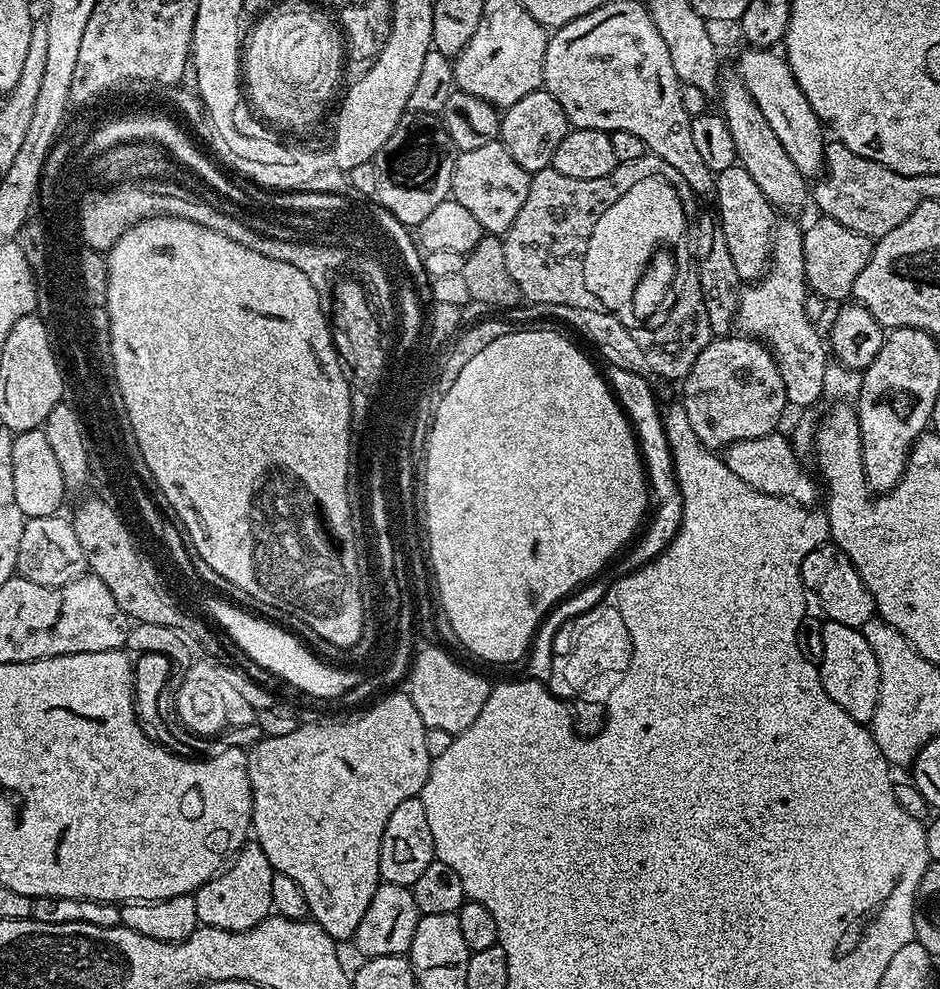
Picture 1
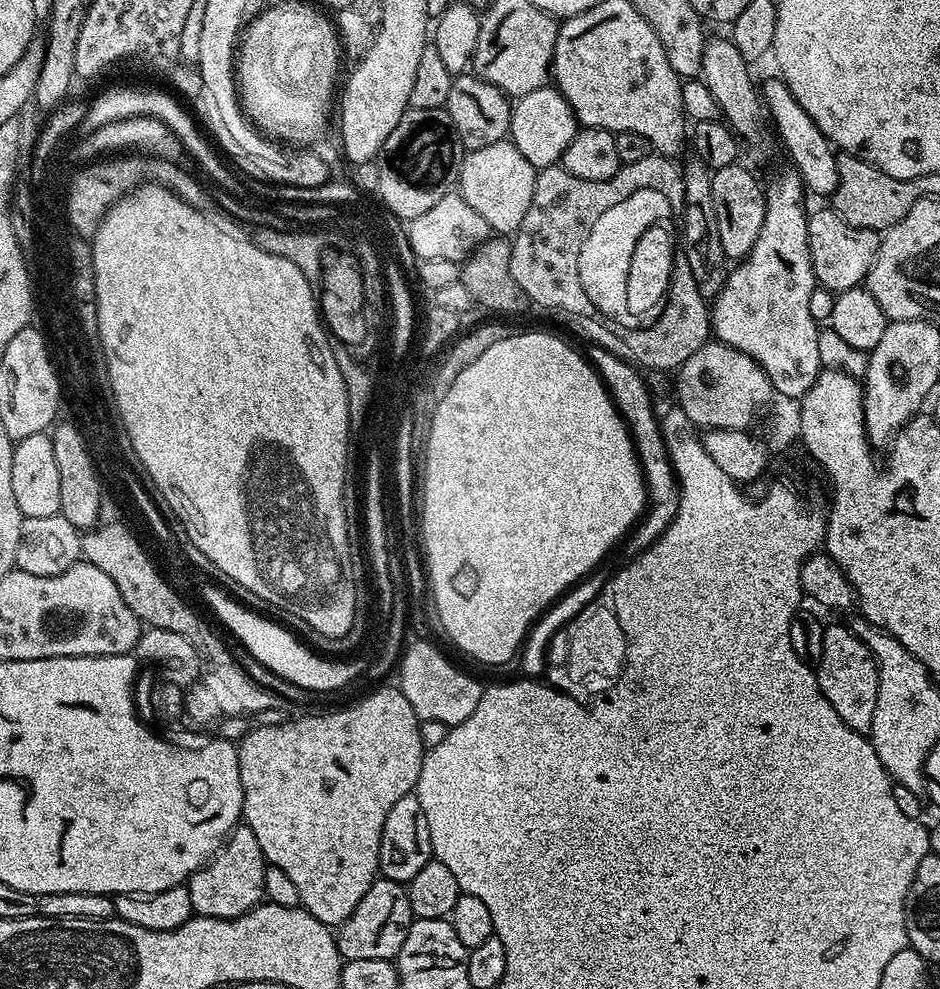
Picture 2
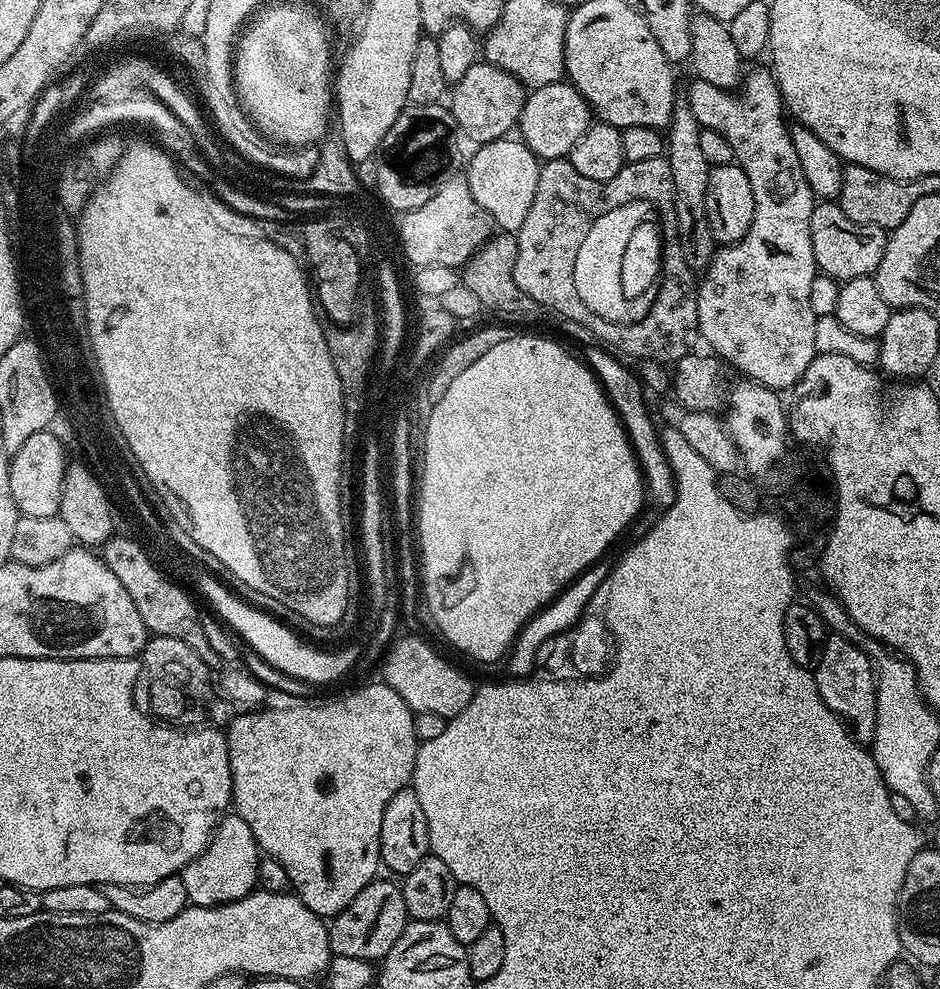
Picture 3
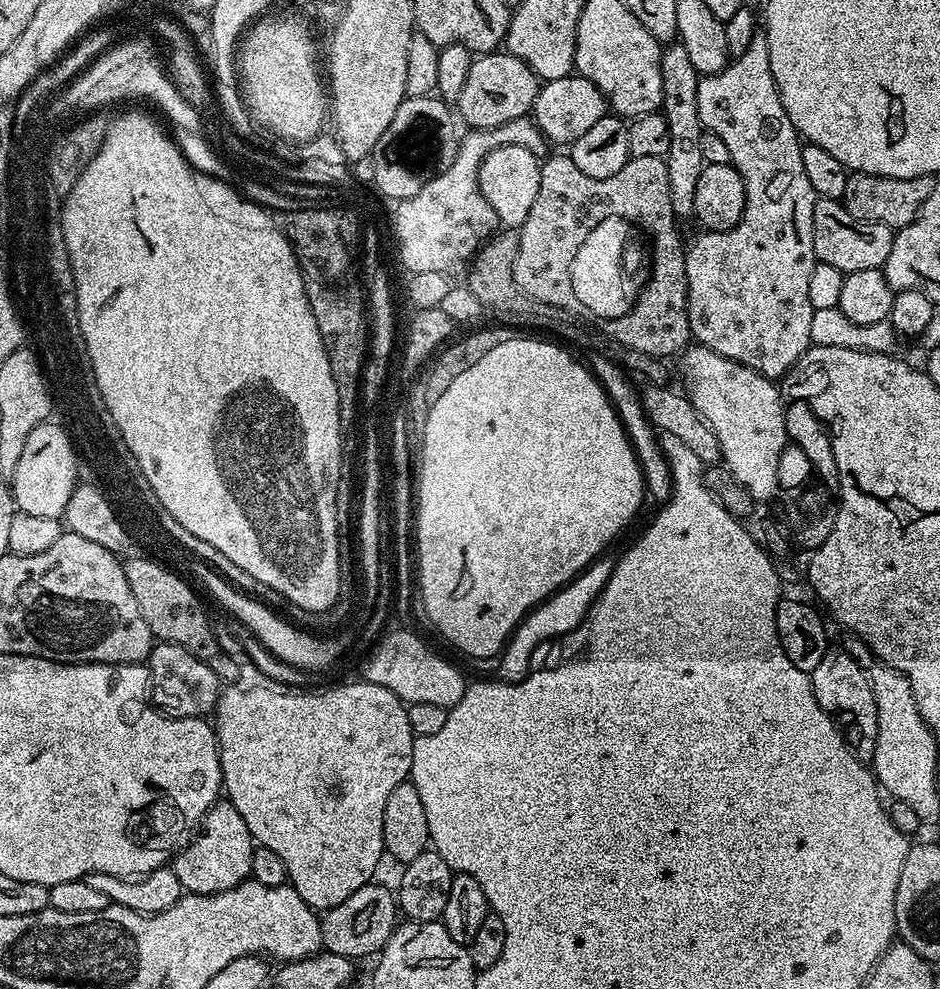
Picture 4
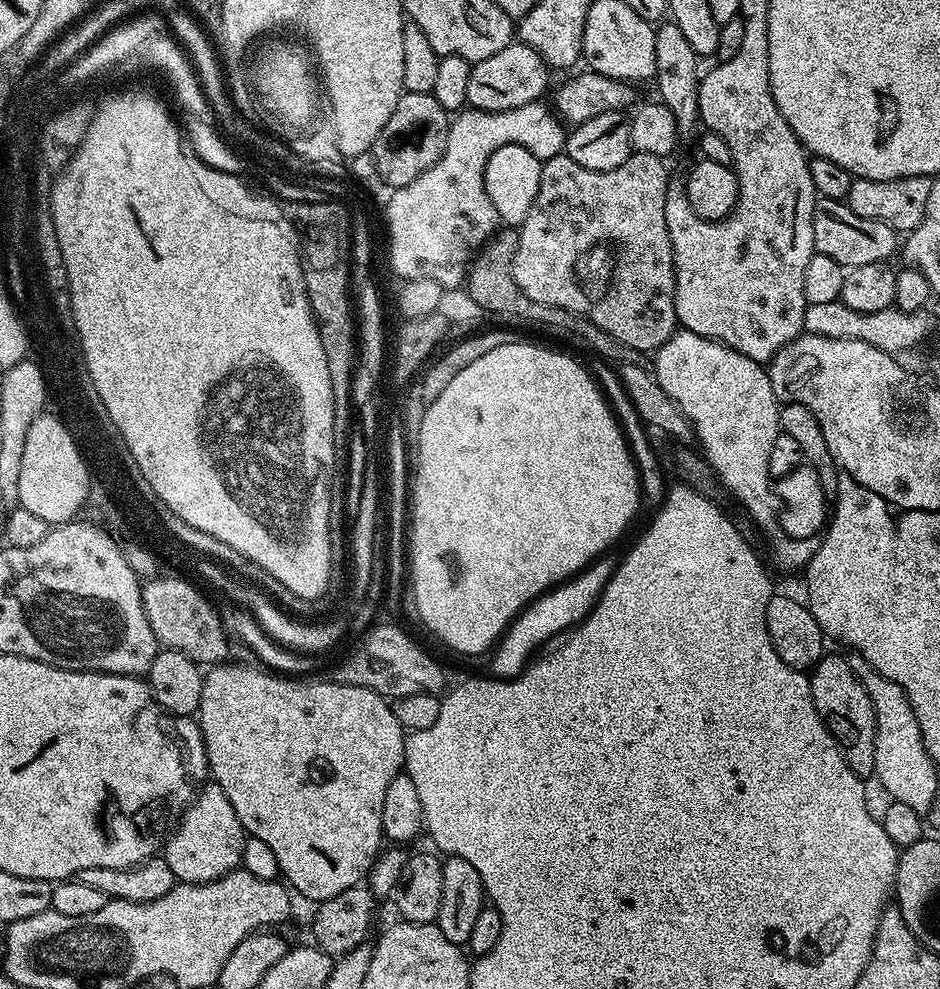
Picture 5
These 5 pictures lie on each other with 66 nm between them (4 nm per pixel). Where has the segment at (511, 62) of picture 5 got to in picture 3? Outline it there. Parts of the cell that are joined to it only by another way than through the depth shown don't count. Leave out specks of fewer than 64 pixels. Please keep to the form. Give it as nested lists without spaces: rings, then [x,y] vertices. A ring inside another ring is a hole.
[[[478,62],[470,66],[470,71],[451,89],[450,111],[461,133],[467,139],[469,136],[474,142],[473,145],[489,144],[505,139],[511,133],[508,131],[511,128],[513,131],[519,125],[525,95],[525,85],[516,77],[493,64]]]

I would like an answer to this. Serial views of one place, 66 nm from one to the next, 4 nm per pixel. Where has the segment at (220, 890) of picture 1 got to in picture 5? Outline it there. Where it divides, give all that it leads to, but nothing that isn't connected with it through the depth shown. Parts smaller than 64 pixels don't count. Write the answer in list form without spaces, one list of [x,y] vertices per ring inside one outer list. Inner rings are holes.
[[[208,782],[196,793],[174,831],[165,839],[162,858],[179,883],[214,882],[241,867],[245,839],[244,827],[238,822],[238,814],[234,814],[234,806],[230,806],[230,798],[226,798],[222,786]]]

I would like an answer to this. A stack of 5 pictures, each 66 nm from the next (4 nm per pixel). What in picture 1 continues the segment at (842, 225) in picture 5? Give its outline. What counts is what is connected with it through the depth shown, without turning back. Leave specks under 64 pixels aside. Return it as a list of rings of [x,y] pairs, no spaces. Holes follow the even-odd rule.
[[[820,214],[812,225],[804,228],[802,254],[804,255],[804,278],[808,281],[809,289],[826,302],[844,302],[851,297],[854,282],[858,282],[858,274],[866,270],[866,262],[870,262],[874,240],[871,236],[858,234],[858,230],[849,230],[834,218]]]

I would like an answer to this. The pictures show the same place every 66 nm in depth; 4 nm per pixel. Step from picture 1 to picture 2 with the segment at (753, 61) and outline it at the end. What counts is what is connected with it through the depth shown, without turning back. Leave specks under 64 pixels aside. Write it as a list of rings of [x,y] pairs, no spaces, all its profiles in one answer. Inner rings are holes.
[[[773,78],[762,84],[762,99],[767,115],[770,117],[771,127],[780,135],[780,140],[784,143],[784,148],[788,151],[791,167],[795,168],[800,180],[804,183],[805,189],[816,196],[831,197],[832,191],[838,186],[838,164],[836,157],[837,149],[832,147],[832,143],[814,126],[814,118],[798,106],[794,94],[779,78]]]

